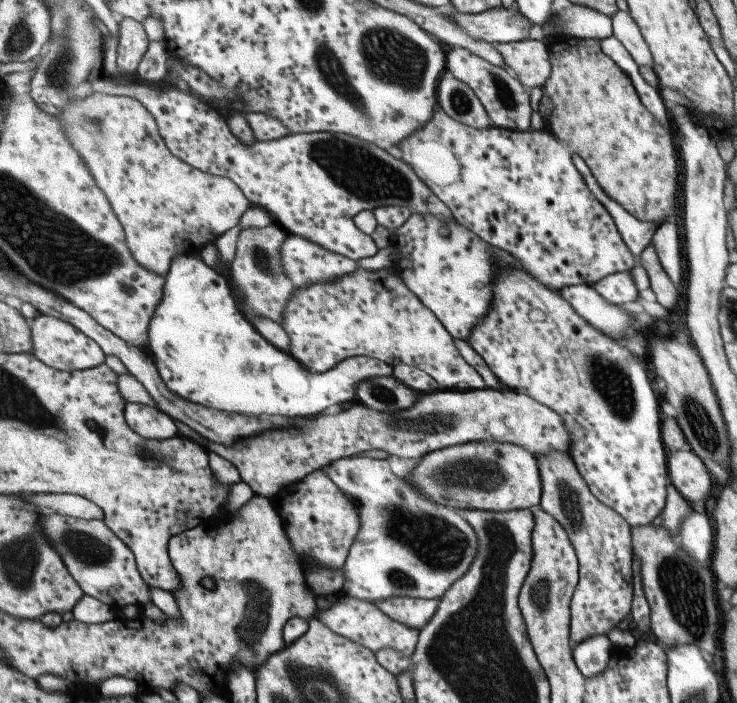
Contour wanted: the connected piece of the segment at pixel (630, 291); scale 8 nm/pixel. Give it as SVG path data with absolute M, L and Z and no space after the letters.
M630 272L615 273L601 278L599 282L592 285L592 288L600 292L600 295L605 297L605 300L608 300L611 304L624 308L635 306L639 289Z

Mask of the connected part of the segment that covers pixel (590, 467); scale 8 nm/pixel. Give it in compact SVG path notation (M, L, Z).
M497 265L495 276L497 278L493 280L493 301L490 313L485 317L483 323L473 329L473 334L467 339L467 343L483 358L498 380L508 390L532 396L535 400L541 401L541 404L558 412L567 421L568 431L572 434L570 455L576 461L576 465L588 482L589 488L599 500L621 513L621 516L624 516L632 527L651 525L651 522L661 514L661 508L663 508L667 474L665 474L665 456L663 456L663 446L661 446L662 420L661 412L659 412L659 400L657 400L655 390L649 382L650 374L647 374L647 370L645 370L646 358L637 358L629 348L625 347L625 344L621 344L612 336L606 335L600 328L595 328L584 316L577 312L576 308L573 308L568 300L565 300L565 297L539 282L525 270L513 269L512 267L501 269L500 265Z

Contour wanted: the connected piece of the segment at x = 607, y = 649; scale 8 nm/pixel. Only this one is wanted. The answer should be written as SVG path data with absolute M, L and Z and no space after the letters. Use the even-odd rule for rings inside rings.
M591 635L573 648L577 666L586 678L600 675L607 668L614 649L606 635Z

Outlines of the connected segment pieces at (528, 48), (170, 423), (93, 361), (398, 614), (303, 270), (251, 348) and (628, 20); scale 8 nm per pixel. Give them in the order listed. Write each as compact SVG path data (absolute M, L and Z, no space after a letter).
M527 39L510 43L499 43L497 50L504 62L518 77L525 88L543 87L552 75L552 58L549 45L542 41Z
M127 403L125 417L129 426L145 438L165 440L179 435L173 417L150 404Z
M39 314L31 325L34 340L33 355L53 368L67 372L88 369L105 363L109 356L104 348L101 348L101 345L93 340L93 337L85 334L69 321L56 316Z
M396 596L381 599L376 605L387 616L392 616L396 621L421 630L427 626L428 622L433 618L433 615L438 611L440 600Z
M288 233L288 239L284 242L283 260L285 272L297 288L336 281L359 266L358 261L332 253L293 233Z
M180 254L176 256L172 267L166 276L166 287L164 288L164 299L157 307L155 316L153 317L150 326L150 341L145 346L146 352L156 362L159 369L159 377L164 380L164 383L170 388L170 391L174 395L182 396L183 399L193 400L194 403L203 404L209 408L219 408L227 412L239 415L251 416L263 416L263 414L269 414L269 416L277 417L279 415L285 418L301 418L304 416L315 416L317 414L323 414L327 412L329 408L333 406L346 407L351 401L357 400L356 390L359 383L365 382L367 379L373 377L391 376L394 374L394 366L383 362L381 359L376 359L370 356L357 355L349 357L343 362L339 363L333 370L329 370L324 373L316 373L308 369L305 365L302 365L290 352L285 352L279 347L270 343L254 326L247 316L242 312L241 306L237 302L237 298L234 296L233 288L229 284L226 276L218 273L214 268L211 268L200 255Z
M619 10L612 16L614 24L614 36L617 37L629 50L631 56L640 64L640 66L652 66L654 58L639 28L637 22L626 10Z

